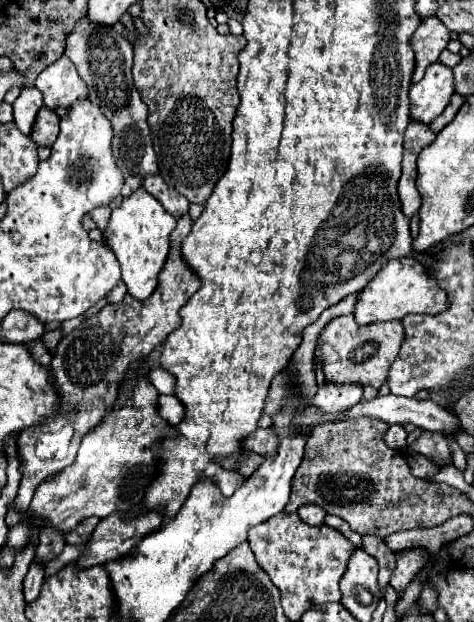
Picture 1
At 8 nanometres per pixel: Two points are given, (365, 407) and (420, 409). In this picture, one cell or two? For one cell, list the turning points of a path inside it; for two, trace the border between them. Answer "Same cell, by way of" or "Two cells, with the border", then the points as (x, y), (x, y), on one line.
Same cell, by way of (407, 403)

